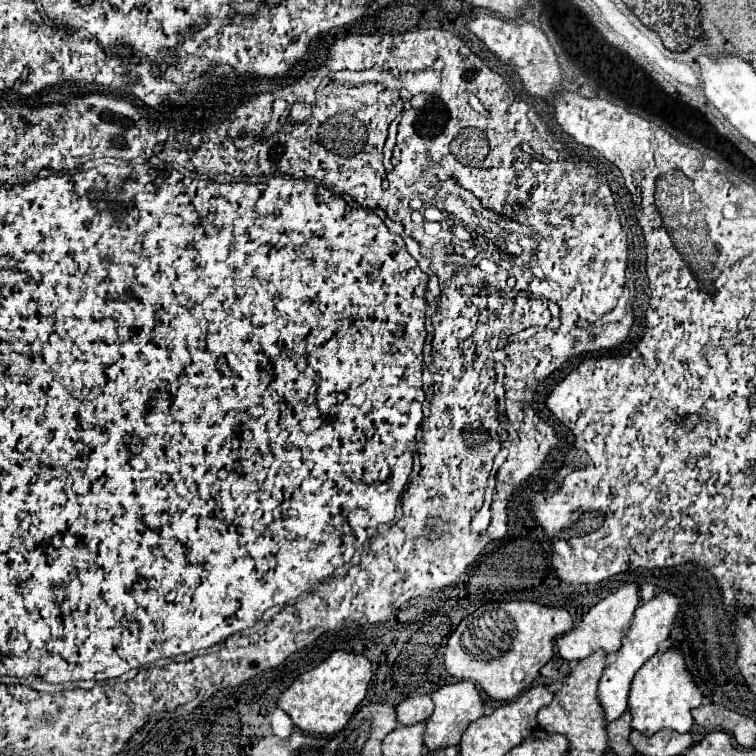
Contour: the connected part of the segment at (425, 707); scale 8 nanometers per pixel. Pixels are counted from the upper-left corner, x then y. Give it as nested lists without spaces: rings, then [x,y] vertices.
[[[431,694],[413,696],[413,698],[407,698],[401,704],[397,704],[397,720],[403,726],[421,722],[421,720],[429,718],[429,714],[433,714],[433,698],[431,698]]]

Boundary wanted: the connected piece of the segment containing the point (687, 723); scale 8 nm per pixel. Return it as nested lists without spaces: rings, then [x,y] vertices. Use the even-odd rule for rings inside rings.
[[[669,648],[661,654],[655,654],[639,668],[631,682],[629,694],[629,712],[633,714],[633,730],[643,732],[645,736],[653,736],[655,732],[669,728],[673,732],[689,732],[693,726],[691,710],[697,708],[703,700],[703,692],[693,682],[691,672],[687,670],[685,656],[679,648]]]

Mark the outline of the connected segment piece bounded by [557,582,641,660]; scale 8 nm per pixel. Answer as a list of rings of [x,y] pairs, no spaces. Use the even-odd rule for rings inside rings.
[[[633,582],[621,586],[617,592],[609,594],[607,598],[597,602],[585,614],[585,618],[579,622],[577,628],[573,628],[571,632],[567,632],[567,634],[557,638],[557,650],[559,650],[561,658],[565,658],[565,660],[583,660],[585,656],[589,656],[595,650],[605,650],[605,652],[619,650],[621,640],[629,632],[629,626],[631,626],[631,620],[633,620],[633,614],[637,610],[639,602],[641,602],[639,586],[633,584]]]

